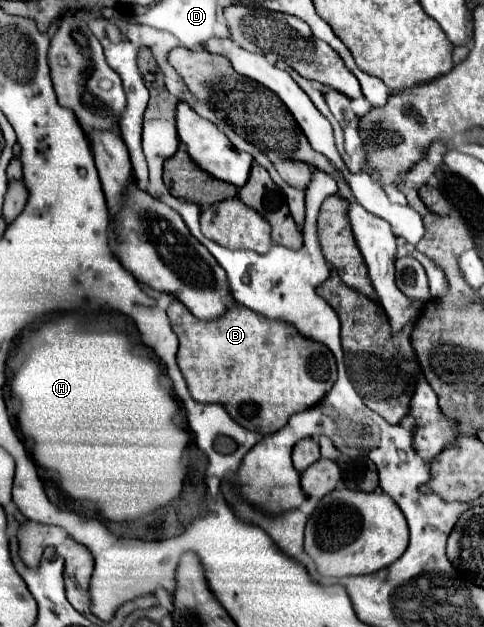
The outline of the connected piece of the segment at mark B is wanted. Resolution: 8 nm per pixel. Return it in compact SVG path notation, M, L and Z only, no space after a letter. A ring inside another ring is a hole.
M175 299L167 315L179 339L177 363L191 397L223 405L233 421L259 435L279 431L291 415L319 403L337 381L335 357L325 345L301 337L289 323L267 319L243 305L215 321L199 321Z

